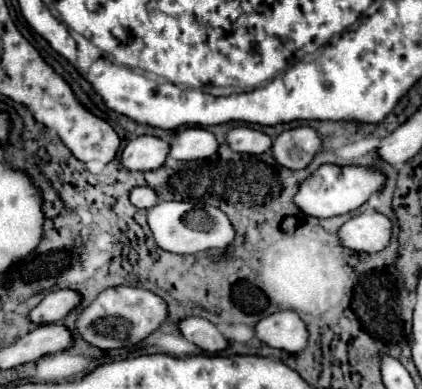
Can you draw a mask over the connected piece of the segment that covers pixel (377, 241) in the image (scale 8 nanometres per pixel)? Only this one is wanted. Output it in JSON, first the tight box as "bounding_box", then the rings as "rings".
{"bounding_box":[340,212,392,252],"rings":[[[380,212],[352,216],[340,228],[340,240],[346,248],[356,252],[380,252],[392,240],[392,222]]]}

